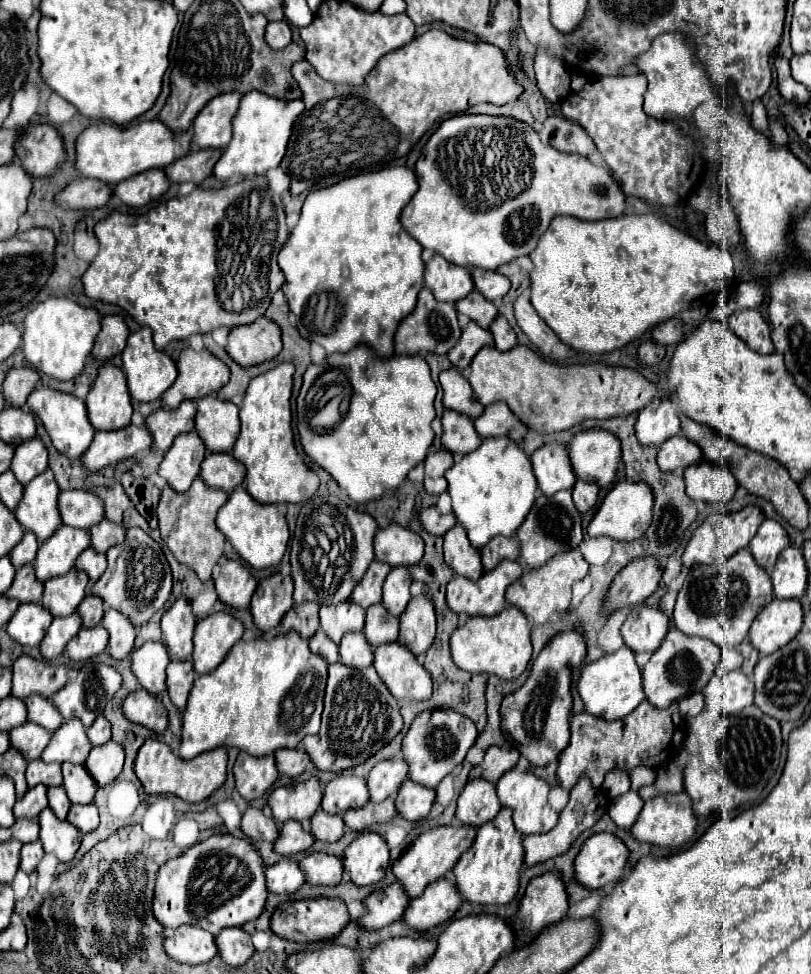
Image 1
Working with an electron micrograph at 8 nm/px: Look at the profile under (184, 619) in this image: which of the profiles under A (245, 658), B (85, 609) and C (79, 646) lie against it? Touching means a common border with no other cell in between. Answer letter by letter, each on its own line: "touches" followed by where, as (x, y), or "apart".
A: apart
B: apart
C: apart

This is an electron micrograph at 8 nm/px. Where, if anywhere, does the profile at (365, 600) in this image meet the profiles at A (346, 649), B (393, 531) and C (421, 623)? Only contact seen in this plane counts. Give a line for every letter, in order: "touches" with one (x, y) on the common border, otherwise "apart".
A: apart
B: touches (383, 562)
C: apart

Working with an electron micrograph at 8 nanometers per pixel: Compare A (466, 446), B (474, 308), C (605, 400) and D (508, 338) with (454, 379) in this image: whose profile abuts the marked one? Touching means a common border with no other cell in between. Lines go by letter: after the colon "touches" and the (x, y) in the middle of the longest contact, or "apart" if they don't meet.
A: touches (459, 412)
B: apart
C: touches (472, 390)
D: apart

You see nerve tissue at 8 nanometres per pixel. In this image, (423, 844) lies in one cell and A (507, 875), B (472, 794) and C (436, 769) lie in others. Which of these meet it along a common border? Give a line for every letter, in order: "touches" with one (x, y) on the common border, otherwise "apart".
A: touches (464, 851)
B: touches (465, 825)
C: apart

